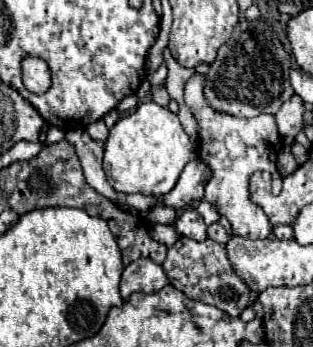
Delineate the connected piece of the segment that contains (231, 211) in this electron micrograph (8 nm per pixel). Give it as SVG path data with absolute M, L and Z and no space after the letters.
M195 73L185 83L185 103L193 111L201 133L199 133L199 149L197 157L205 161L205 165L211 169L211 179L205 187L205 199L219 211L219 215L227 217L231 223L233 235L249 237L249 239L267 239L267 235L273 231L265 211L251 201L249 195L249 179L255 171L269 171L273 177L273 193L281 191L281 175L277 173L275 161L277 161L277 149L273 141L281 141L275 125L275 117L263 113L261 117L229 117L229 113L217 113L215 109L209 109L209 103L205 101L203 93L205 75Z

